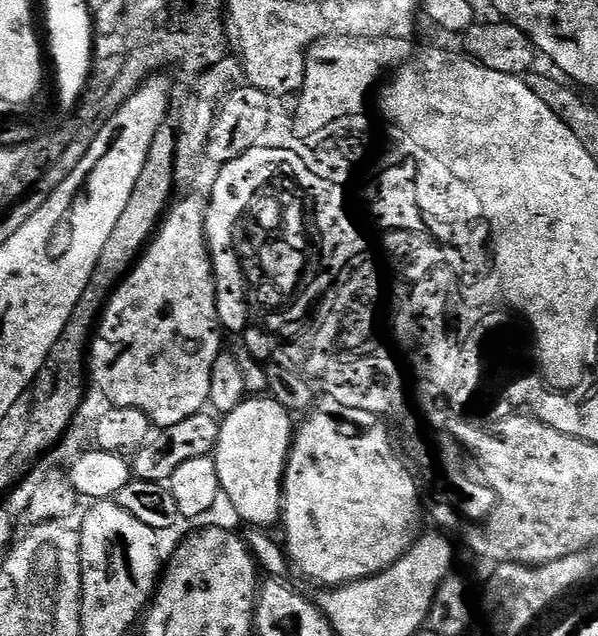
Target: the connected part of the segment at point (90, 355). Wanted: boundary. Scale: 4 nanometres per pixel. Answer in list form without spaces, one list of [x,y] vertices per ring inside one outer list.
[[[189,196],[172,205],[166,211],[151,243],[144,249],[143,255],[136,261],[135,267],[126,275],[125,279],[117,285],[110,295],[95,328],[95,335],[91,340],[91,347],[87,352],[87,364],[91,369],[91,380],[97,383],[97,388],[109,399],[108,403],[114,408],[134,408],[147,414],[150,425],[158,429],[170,428],[183,418],[191,418],[197,412],[206,411],[211,394],[211,370],[215,366],[217,357],[222,355],[221,336],[222,329],[217,323],[217,303],[215,302],[215,286],[213,282],[213,264],[209,261],[209,246],[205,242],[205,204],[197,196]]]

